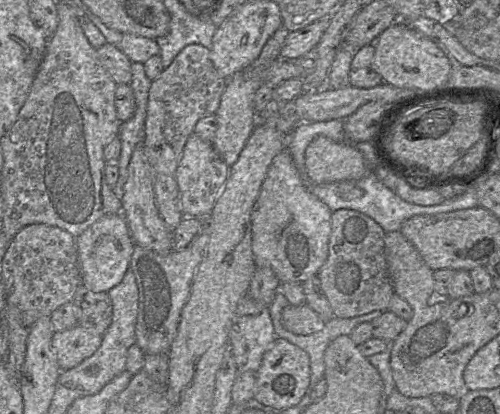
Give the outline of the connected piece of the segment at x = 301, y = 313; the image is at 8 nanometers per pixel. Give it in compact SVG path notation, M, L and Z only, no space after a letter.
M304 303L303 305L299 306L288 304L283 309L282 324L286 330L293 334L310 335L322 330L325 325L325 322L312 308L310 308L306 303Z

